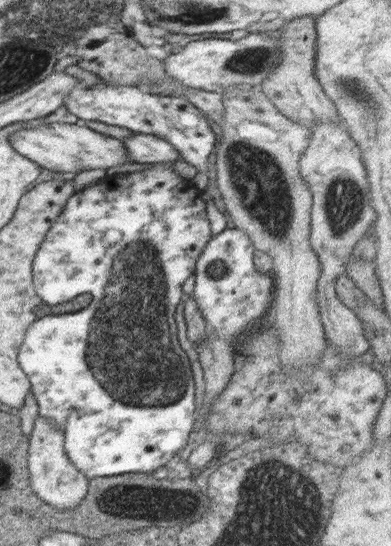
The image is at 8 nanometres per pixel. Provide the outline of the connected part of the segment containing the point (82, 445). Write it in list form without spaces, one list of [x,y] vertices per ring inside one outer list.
[[[175,162],[153,163],[153,167],[139,165],[120,171],[110,172],[101,179],[96,187],[85,187],[74,192],[65,203],[61,214],[52,224],[45,235],[37,254],[32,262],[32,279],[34,289],[43,302],[49,306],[69,302],[81,293],[93,296],[93,304],[75,312],[75,314],[61,314],[57,316],[43,316],[35,319],[28,328],[23,343],[19,347],[17,362],[31,384],[31,391],[39,406],[39,416],[54,422],[55,427],[65,431],[65,450],[72,463],[88,480],[97,476],[111,476],[111,474],[154,473],[159,467],[165,466],[175,454],[178,454],[188,443],[189,434],[193,427],[200,424],[195,405],[195,382],[191,364],[187,354],[181,349],[177,340],[177,324],[175,324],[175,308],[181,300],[183,282],[196,270],[196,262],[204,246],[212,239],[211,224],[207,219],[206,203],[203,201],[202,191],[191,180],[177,175],[171,164]]]

